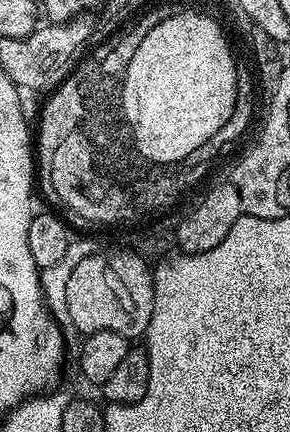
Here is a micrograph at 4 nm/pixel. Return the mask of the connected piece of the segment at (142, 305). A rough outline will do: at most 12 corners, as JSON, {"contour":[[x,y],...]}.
{"contour":[[140,252],[87,255],[67,279],[81,335],[149,332],[155,273]]}

